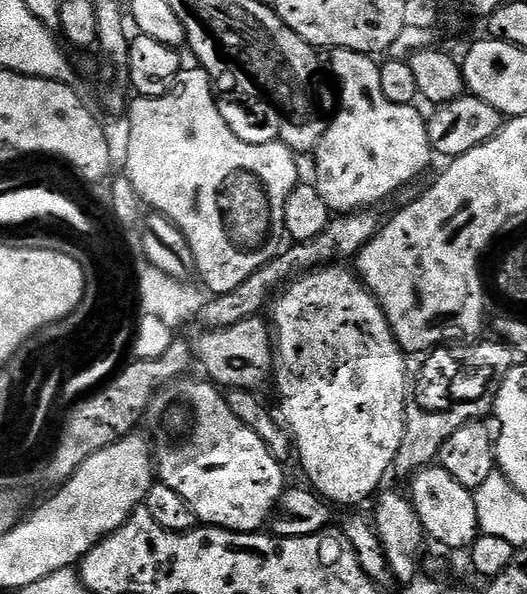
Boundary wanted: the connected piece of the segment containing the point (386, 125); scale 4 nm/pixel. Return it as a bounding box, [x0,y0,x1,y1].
[314,49,434,215]

